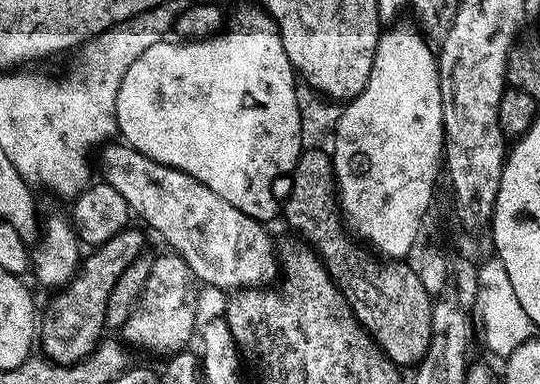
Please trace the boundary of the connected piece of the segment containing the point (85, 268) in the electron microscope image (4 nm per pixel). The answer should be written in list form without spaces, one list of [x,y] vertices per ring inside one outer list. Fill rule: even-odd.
[[[125,229],[109,237],[109,241],[98,244],[92,250],[95,252],[80,262],[71,282],[52,294],[55,296],[52,297],[47,312],[44,315],[42,312],[41,330],[37,335],[38,342],[43,342],[42,354],[50,362],[64,365],[80,363],[99,346],[105,331],[106,302],[109,300],[109,293],[129,263],[145,251],[142,233],[131,230]]]

